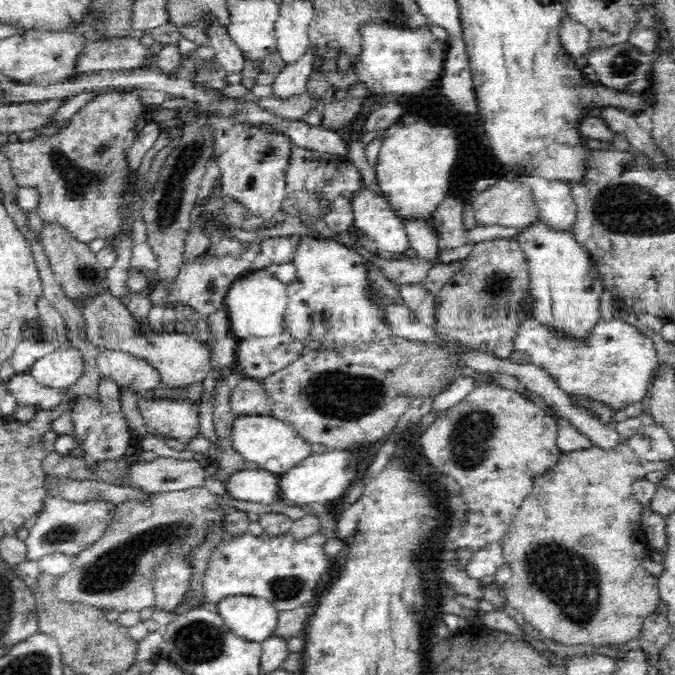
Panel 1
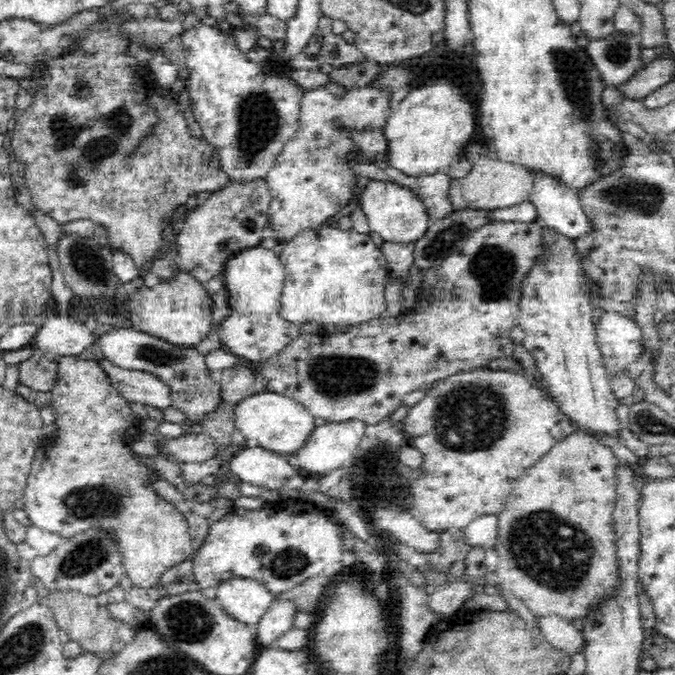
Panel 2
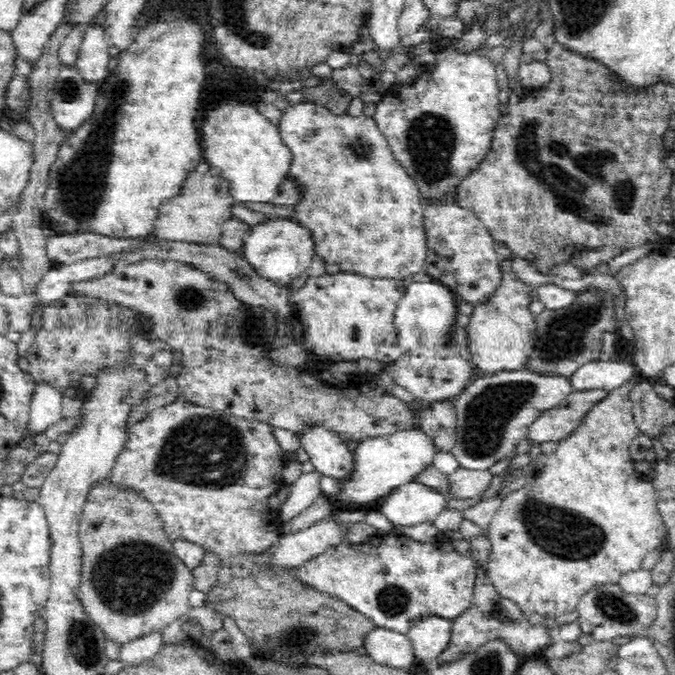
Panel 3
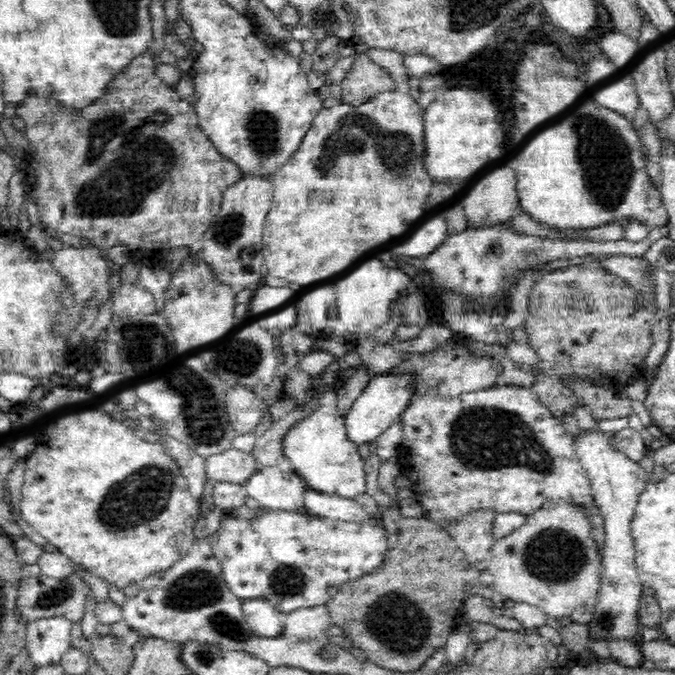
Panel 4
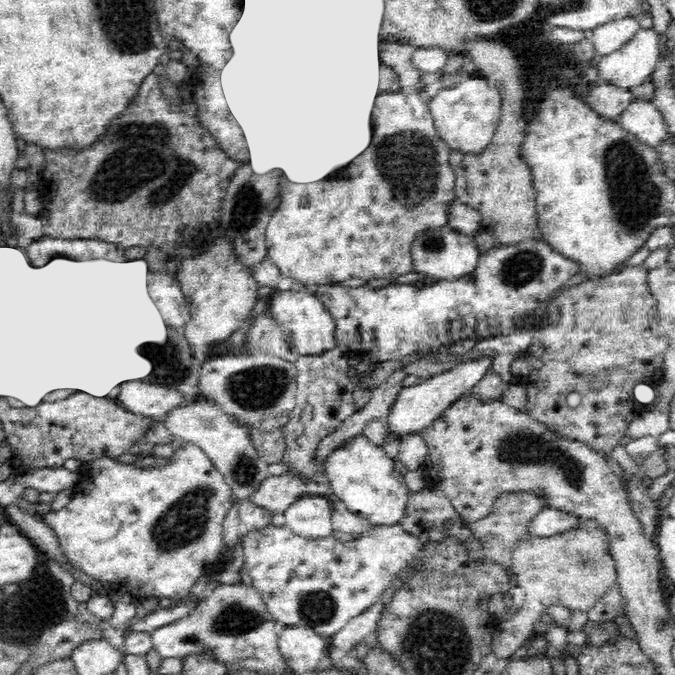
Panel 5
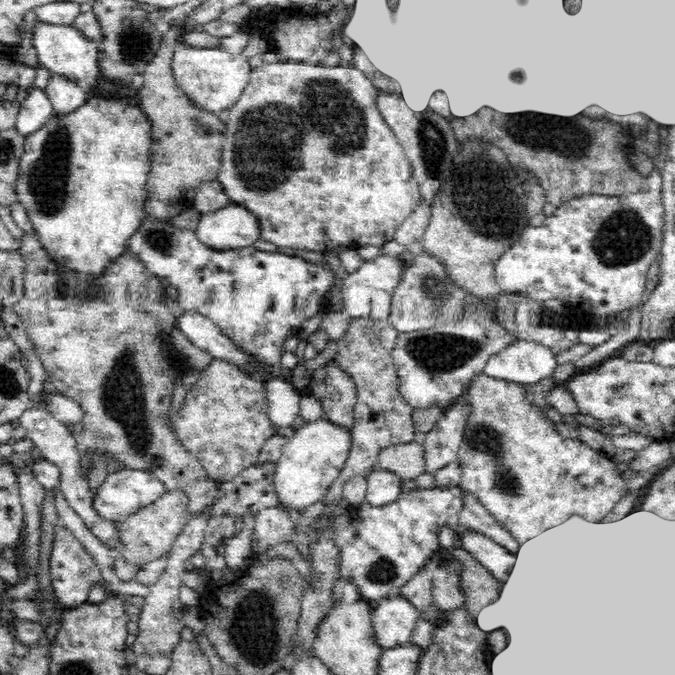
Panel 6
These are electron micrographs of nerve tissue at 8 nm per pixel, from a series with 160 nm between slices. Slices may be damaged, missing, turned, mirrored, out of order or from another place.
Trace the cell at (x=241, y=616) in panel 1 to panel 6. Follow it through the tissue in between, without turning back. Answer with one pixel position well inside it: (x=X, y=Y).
(x=394, y=620)

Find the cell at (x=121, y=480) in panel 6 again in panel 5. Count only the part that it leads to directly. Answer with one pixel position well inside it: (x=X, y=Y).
(x=550, y=521)

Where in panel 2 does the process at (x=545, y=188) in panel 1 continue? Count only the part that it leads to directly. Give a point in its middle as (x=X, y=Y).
(x=559, y=208)

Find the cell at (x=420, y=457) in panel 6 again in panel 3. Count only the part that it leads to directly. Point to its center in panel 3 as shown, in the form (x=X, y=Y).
(x=461, y=484)

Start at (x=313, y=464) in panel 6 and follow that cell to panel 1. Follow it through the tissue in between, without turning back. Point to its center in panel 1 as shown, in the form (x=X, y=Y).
(x=273, y=444)

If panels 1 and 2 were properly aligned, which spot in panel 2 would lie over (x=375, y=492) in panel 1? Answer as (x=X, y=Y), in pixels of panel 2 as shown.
(x=366, y=470)

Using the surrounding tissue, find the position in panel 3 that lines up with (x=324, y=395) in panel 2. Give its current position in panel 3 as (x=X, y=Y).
(x=358, y=430)

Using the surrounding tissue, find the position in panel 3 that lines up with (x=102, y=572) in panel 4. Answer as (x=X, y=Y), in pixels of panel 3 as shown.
(x=582, y=594)

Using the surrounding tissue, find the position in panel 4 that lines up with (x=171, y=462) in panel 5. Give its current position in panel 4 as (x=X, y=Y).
(x=137, y=428)

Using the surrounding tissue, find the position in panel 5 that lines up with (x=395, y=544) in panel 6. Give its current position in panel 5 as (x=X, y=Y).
(x=298, y=579)

